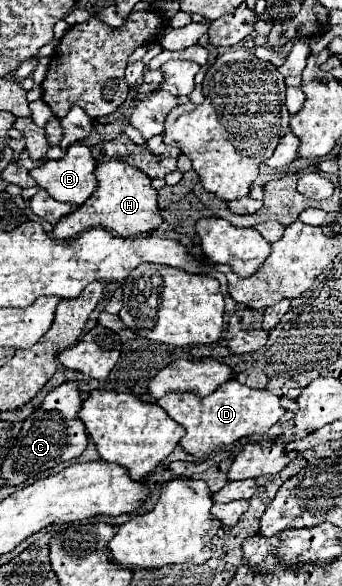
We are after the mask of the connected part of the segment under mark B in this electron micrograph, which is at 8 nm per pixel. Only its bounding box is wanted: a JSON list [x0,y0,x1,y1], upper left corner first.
[29,142,97,206]

